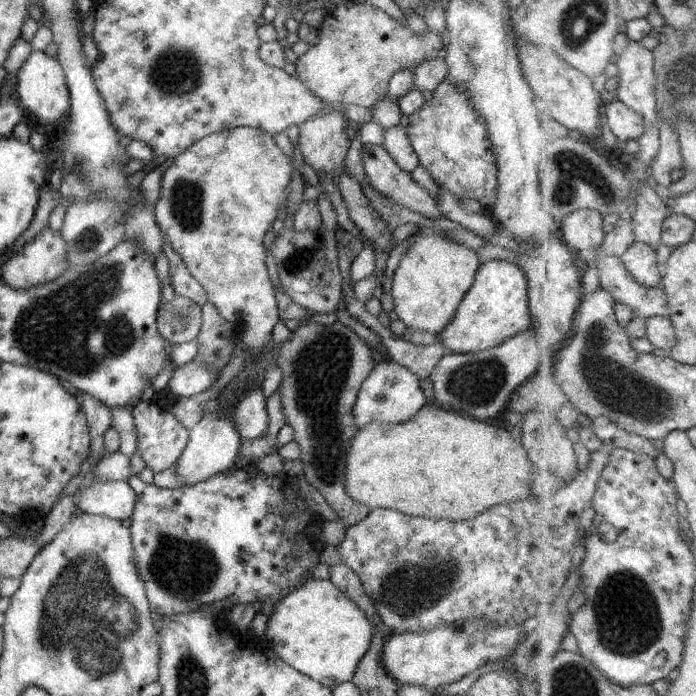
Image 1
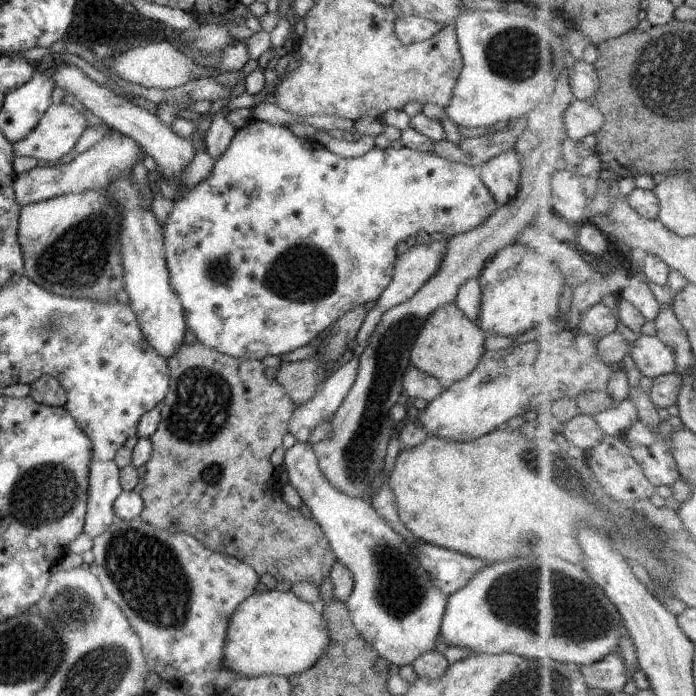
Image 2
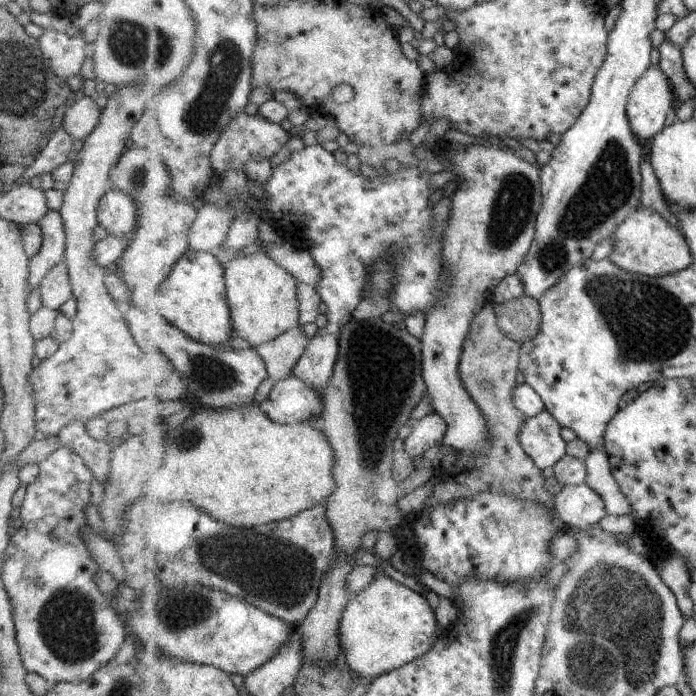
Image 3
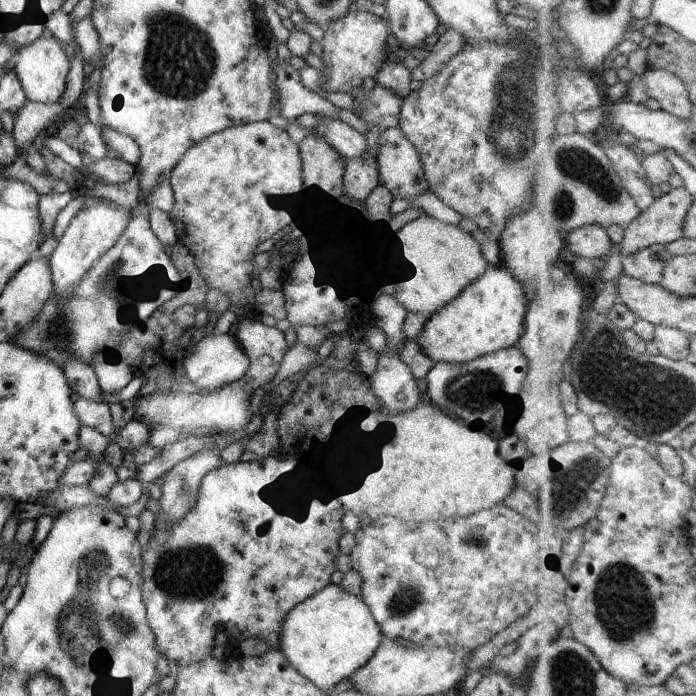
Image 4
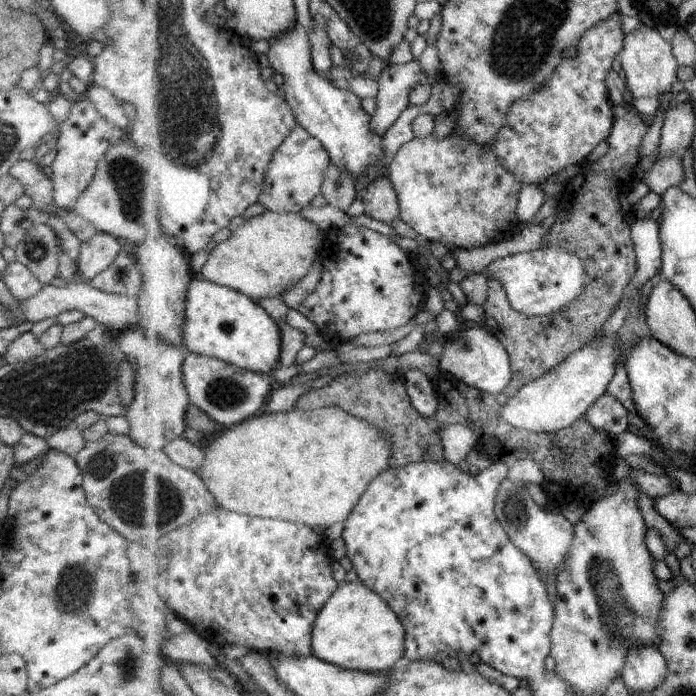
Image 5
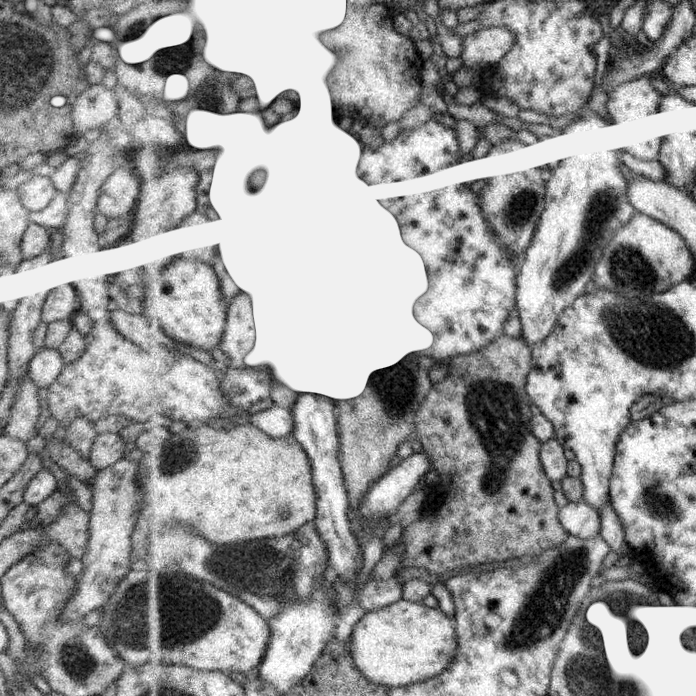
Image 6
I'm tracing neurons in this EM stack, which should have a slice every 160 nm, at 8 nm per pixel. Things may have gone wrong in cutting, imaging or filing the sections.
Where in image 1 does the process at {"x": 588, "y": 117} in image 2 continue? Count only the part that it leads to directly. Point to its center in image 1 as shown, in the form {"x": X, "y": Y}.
{"x": 627, "y": 125}

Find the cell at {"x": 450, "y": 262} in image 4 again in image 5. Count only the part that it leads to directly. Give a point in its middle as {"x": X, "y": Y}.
{"x": 269, "y": 254}

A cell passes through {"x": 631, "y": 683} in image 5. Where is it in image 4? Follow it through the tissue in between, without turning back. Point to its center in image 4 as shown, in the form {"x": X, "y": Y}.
{"x": 44, "y": 691}

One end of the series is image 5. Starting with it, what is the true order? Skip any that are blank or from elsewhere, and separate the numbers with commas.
5, 4, 1, 3, 6, 2

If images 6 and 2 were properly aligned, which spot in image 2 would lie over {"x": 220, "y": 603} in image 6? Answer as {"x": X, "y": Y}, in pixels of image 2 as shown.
{"x": 478, "y": 593}

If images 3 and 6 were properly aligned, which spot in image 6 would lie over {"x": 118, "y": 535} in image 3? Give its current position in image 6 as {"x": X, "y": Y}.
{"x": 121, "y": 548}

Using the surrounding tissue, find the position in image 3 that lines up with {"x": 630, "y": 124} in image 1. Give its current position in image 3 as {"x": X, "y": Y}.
{"x": 65, "y": 124}

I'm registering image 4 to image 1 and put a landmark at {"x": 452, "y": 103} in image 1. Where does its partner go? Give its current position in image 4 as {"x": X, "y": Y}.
{"x": 452, "y": 103}

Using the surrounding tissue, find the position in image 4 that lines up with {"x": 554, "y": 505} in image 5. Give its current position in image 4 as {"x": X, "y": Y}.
{"x": 141, "y": 505}

